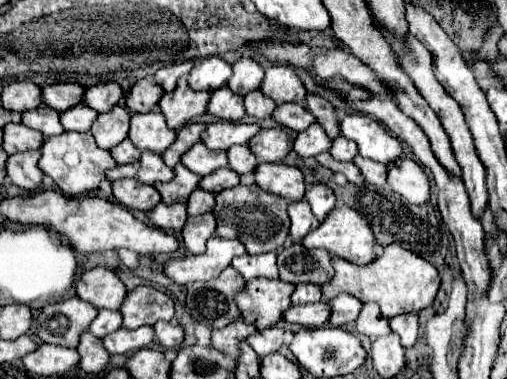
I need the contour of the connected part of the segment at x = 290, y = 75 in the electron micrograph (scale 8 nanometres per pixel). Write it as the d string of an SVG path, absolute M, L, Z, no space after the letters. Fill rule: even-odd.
M276 64L276 66L266 68L260 92L268 94L268 98L274 98L278 104L280 102L302 104L306 96L304 82L296 74L294 66L290 64ZM292 96L302 96L302 98L292 98Z

